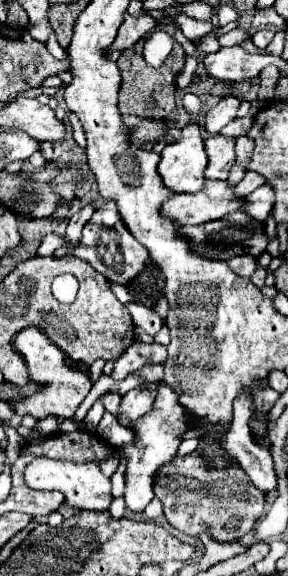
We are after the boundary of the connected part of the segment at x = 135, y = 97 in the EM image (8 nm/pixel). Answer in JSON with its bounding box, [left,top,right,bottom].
[117,41,183,119]

